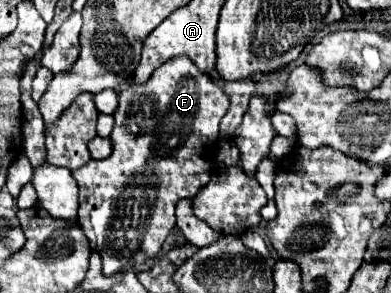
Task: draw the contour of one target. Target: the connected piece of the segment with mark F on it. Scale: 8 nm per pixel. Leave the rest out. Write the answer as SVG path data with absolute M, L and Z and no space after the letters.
M177 57L161 65L141 87L129 85L119 93L115 127L111 131L113 153L107 159L91 159L73 171L79 185L79 221L91 241L93 251L103 259L103 275L129 271L137 261L153 259L175 225L175 205L183 197L195 195L209 183L209 159L215 155L219 121L229 109L229 99L201 73L189 59Z

